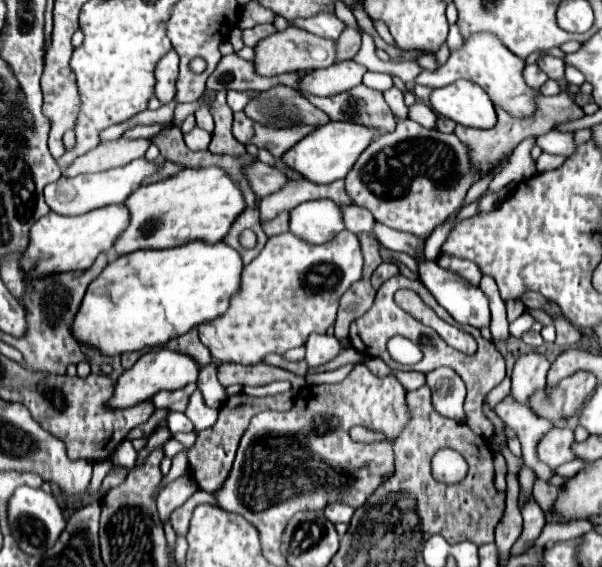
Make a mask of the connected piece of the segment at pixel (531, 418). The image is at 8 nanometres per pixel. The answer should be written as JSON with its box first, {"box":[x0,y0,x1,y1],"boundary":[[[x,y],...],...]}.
{"box":[496,396,554,478],"boundary":[[[506,396],[498,406],[496,406],[496,414],[516,430],[520,444],[522,444],[522,460],[528,468],[532,468],[536,472],[538,478],[552,478],[554,470],[550,466],[544,466],[544,462],[540,462],[538,454],[536,454],[536,446],[540,442],[540,438],[544,438],[544,434],[550,430],[552,422],[548,422],[546,418],[540,418],[532,408],[528,406],[520,406],[518,402],[512,402],[512,396]]]}

